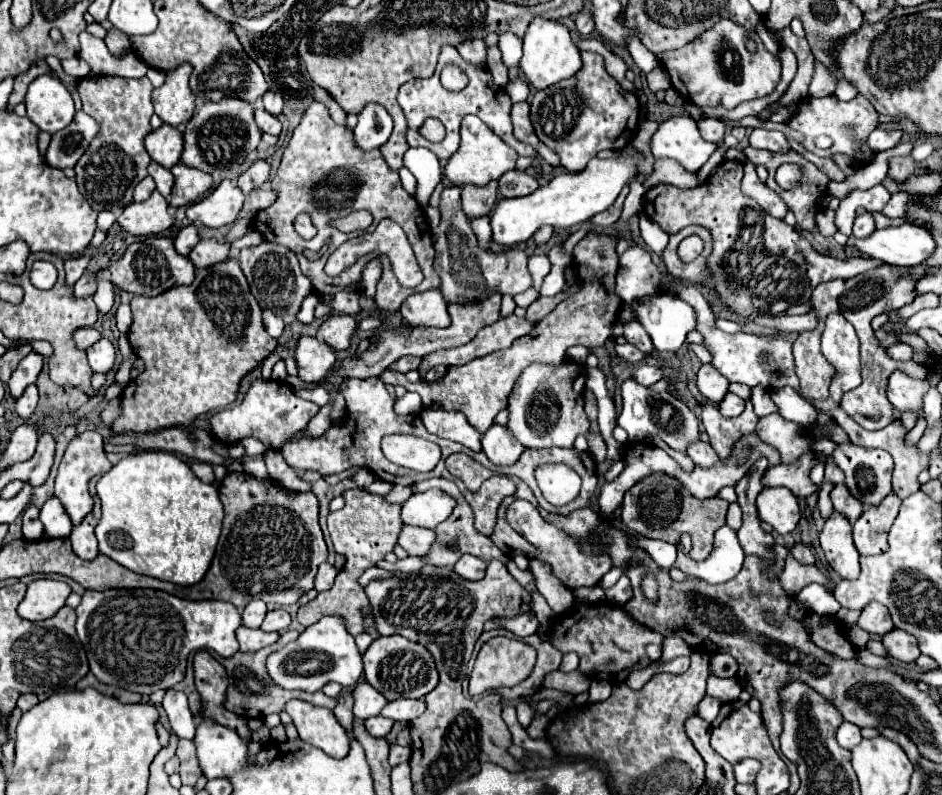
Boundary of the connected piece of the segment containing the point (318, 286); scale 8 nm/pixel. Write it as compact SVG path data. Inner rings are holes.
M312 102L310 106L308 106L308 110L304 112L304 116L302 116L302 120L300 120L300 124L296 126L296 130L294 130L294 134L292 134L292 138L290 138L290 142L288 142L288 146L286 146L286 150L284 150L284 156L282 156L282 164L280 164L280 168L278 168L278 172L276 172L276 176L272 178L272 184L274 184L274 190L278 192L278 200L270 206L270 208L264 208L264 210L260 210L258 212L258 216L256 216L256 220L254 220L254 228L256 230L260 230L262 232L262 236L266 238L266 240L272 240L272 242L278 242L278 244L284 244L284 246L288 246L290 250L294 250L296 254L298 254L298 260L300 260L300 268L302 268L302 272L304 272L304 276L308 276L310 280L312 280L312 284L314 284L314 290L318 292L318 294L324 294L324 290L330 290L330 292L334 292L334 290L356 290L358 286L360 286L360 282L346 282L346 276L344 278L330 278L330 276L326 276L324 274L324 262L328 260L328 254L332 252L332 250L336 250L342 242L346 242L348 238L352 238L354 234L342 234L342 232L338 232L336 228L330 228L328 226L328 222L330 220L334 220L334 218L342 218L342 216L348 216L352 210L368 210L372 216L374 216L374 224L368 228L368 230L374 230L376 228L376 224L380 222L380 220L384 220L384 218L388 218L388 220L394 220L396 224L400 224L402 226L402 230L406 232L406 236L408 236L408 240L410 240L410 244L412 244L412 250L414 250L414 254L416 254L416 260L418 260L418 264L420 264L420 268L424 270L424 280L422 280L422 284L418 286L418 290L416 292L426 292L426 290L430 290L430 288L438 288L440 286L440 278L438 278L438 274L436 274L436 270L434 270L434 242L432 242L432 230L430 230L430 224L428 224L428 220L426 220L426 216L424 216L424 210L420 208L420 204L414 200L414 198L410 198L410 194L406 194L406 190L402 188L402 182L400 182L400 174L396 172L396 170L390 170L390 166L386 166L386 160L382 158L382 152L380 150L362 150L362 148L358 148L358 144L356 144L356 140L354 140L354 134L348 130L348 128L344 128L344 126L338 126L332 118L330 118L330 114L328 114L328 108L322 104L322 102ZM302 212L310 212L312 214L312 222L314 222L314 226L316 226L316 230L318 230L318 234L312 238L312 240L302 240L298 234L296 234L296 230L294 230L294 218L298 216L298 214L302 214ZM324 244L330 244L330 248L328 248L328 254L326 256L322 256L322 258L318 258L318 260L308 260L306 256L304 256L304 250L312 250L312 248L322 248Z

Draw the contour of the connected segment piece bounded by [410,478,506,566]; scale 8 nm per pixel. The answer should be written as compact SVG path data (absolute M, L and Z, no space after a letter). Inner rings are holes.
M428 478L428 480L422 480L422 482L414 484L414 486L410 486L410 488L412 488L412 492L424 492L424 488L440 488L442 492L446 492L446 494L450 494L452 498L458 500L458 506L454 508L454 514L450 516L450 520L442 522L442 524L436 528L436 540L434 540L434 544L432 544L432 548L428 550L428 554L422 556L426 564L434 564L434 566L454 566L454 564L458 562L458 558L460 558L462 554L466 554L466 552L468 552L468 554L474 554L474 556L478 556L478 558L482 558L482 560L486 560L486 562L490 562L490 560L494 560L494 558L506 562L506 556L490 542L490 538L482 536L482 534L474 528L474 512L472 512L470 504L464 500L464 496L460 494L458 486L456 486L452 480Z

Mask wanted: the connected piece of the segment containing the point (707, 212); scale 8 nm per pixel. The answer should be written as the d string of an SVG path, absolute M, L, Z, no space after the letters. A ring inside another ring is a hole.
M722 160L710 178L694 188L680 190L676 186L654 186L644 194L642 210L669 235L686 226L702 226L710 230L714 244L706 266L712 274L716 298L732 312L748 318L750 308L778 316L794 304L804 304L812 290L826 280L854 278L856 274L870 272L880 266L872 258L838 260L818 254L812 244L790 228L784 220L766 214L758 202L740 192L744 166L738 160Z

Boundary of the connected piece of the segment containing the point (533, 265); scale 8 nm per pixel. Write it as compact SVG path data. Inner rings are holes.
M532 255L528 260L528 269L532 276L533 287L540 291L544 277L550 272L551 264L546 255Z

